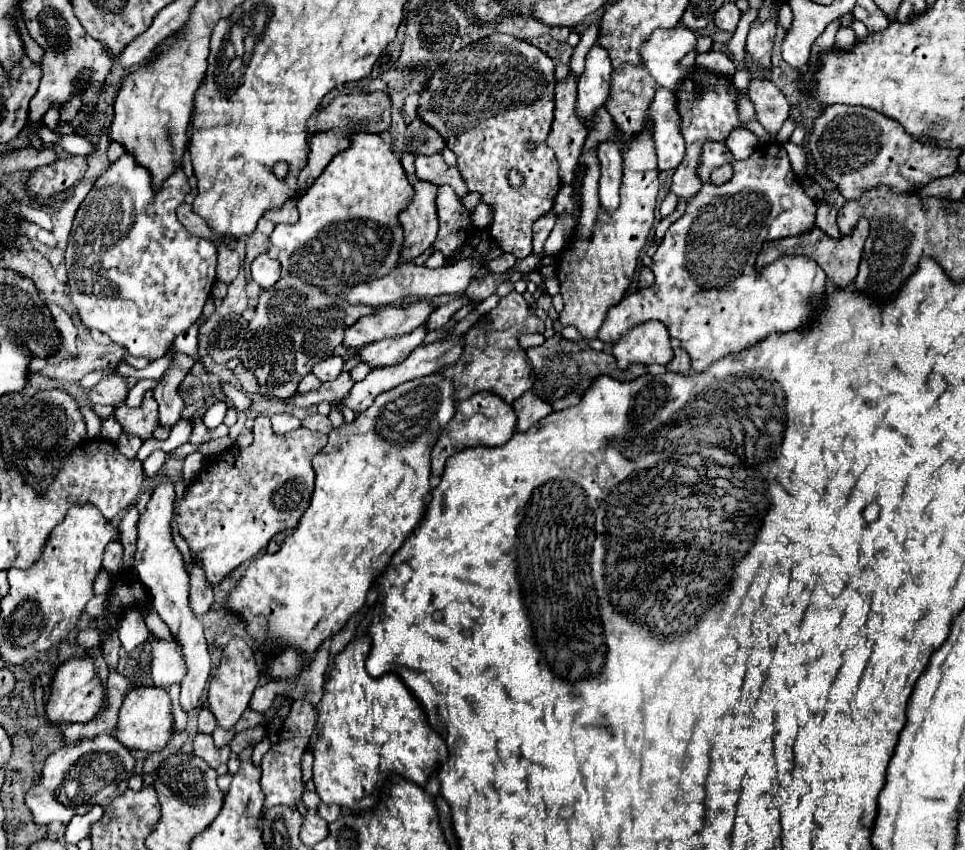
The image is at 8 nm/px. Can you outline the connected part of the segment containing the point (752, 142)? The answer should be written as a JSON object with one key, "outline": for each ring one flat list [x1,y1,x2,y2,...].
{"outline":[[734,129,727,138,727,147,736,160,748,159,759,145,756,135,747,129]]}

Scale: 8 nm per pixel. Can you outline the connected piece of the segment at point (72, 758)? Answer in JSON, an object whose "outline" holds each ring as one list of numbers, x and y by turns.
{"outline":[[97,735,95,739,83,739,83,743,69,743,59,747,55,753,51,753,43,765,41,773,41,785,35,785,27,791,25,803,33,813,35,823,47,825,47,823,67,823,73,815,85,815,93,805,103,805,119,787,121,781,129,779,135,767,135,757,127,747,123,747,115,737,111,735]]}

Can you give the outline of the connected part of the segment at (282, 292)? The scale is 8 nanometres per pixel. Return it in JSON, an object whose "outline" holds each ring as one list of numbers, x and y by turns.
{"outline":[[283,275,271,289,261,293,237,357,257,375,265,395,285,399,295,395,299,381,311,373,315,363,333,355,333,349,343,343,343,331,371,313,371,307,351,305,339,295,313,287,295,275]]}

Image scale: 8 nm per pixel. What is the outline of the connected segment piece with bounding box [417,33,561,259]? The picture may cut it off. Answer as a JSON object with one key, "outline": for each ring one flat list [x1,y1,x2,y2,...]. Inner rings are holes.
{"outline":[[493,33,485,39,469,43,451,55,437,71,433,71,427,81,425,91,421,91,417,115,429,127,435,127,443,139,447,139,447,147,457,155,457,169,461,171,469,193,479,193,481,203,489,205,493,211,493,221,489,223,489,235,503,247,505,253,523,259,531,253,531,225,541,215,549,213,553,207,553,199,561,189,559,181,559,165,555,153,545,145,545,139,551,131,551,115,555,109,555,63,535,45,515,39,505,33],[527,141,535,141,539,149,527,151],[517,169,523,175,521,187,509,185,509,171]]}

